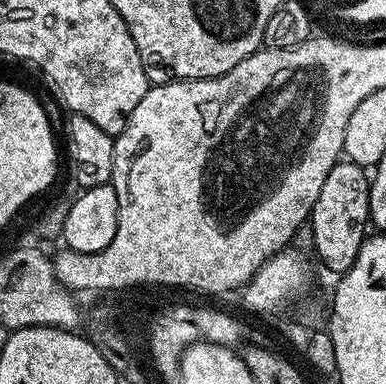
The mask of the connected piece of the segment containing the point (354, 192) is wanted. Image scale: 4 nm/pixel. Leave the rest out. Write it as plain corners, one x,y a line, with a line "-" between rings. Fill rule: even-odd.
340,160
328,172
324,184
320,187
320,196
310,213
308,231
314,241
314,250
318,258
334,273
341,276
352,268
356,256
362,247
362,241
368,234
366,226
370,222
370,178
367,171
349,160

